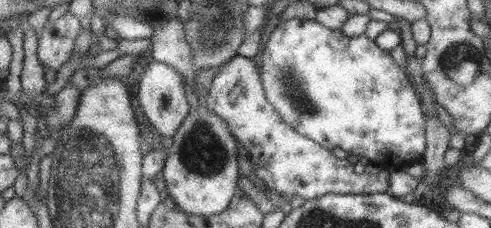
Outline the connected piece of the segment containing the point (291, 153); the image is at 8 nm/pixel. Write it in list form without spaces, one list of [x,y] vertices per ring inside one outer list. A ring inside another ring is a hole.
[[[236,54],[219,68],[213,75],[209,92],[205,97],[205,105],[213,110],[223,122],[227,123],[230,133],[243,145],[252,165],[254,180],[263,188],[277,191],[283,201],[289,202],[293,197],[304,200],[315,199],[326,193],[371,194],[385,193],[389,187],[389,171],[382,169],[377,174],[364,172],[363,176],[353,172],[353,164],[347,158],[337,158],[330,149],[311,141],[308,137],[291,130],[279,117],[263,93],[263,85],[259,81],[258,66],[252,58]]]

